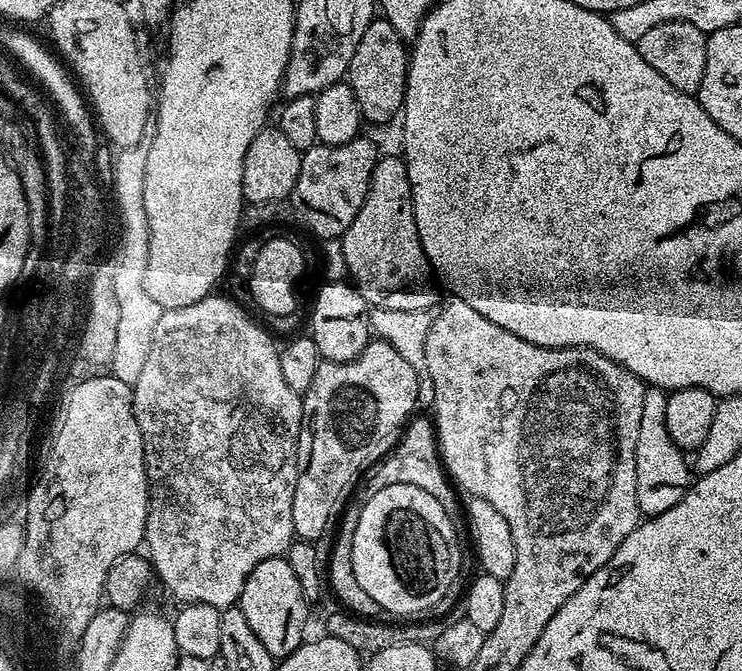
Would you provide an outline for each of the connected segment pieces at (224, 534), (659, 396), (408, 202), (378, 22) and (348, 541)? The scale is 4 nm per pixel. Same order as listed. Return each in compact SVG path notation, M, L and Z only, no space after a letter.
M209 294L201 298L198 302L194 302L190 306L182 306L181 308L169 308L161 311L158 318L158 326L154 326L154 342L150 342L150 355L146 357L146 366L142 366L142 374L138 374L136 383L132 385L132 409L136 415L136 421L140 423L142 430L142 442L144 443L144 461L146 462L146 474L148 475L148 513L146 514L146 526L144 527L144 543L143 547L148 548L146 551L147 559L150 561L152 571L168 587L168 592L174 599L180 600L184 604L205 604L206 606L214 606L218 609L226 609L233 607L239 601L242 594L242 586L246 586L246 578L250 578L250 574L254 570L254 566L258 566L258 562L266 562L266 558L274 558L275 556L284 556L288 547L294 542L296 531L294 530L294 486L296 485L296 476L298 470L298 442L300 441L300 423L302 422L302 396L301 393L290 390L290 386L286 386L286 378L282 375L282 362L280 361L280 353L278 344L275 344L238 305L232 300L227 300L224 296L216 296L217 294Z
M649 387L642 398L642 418L638 422L638 450L636 451L636 473L638 474L636 489L638 490L638 506L645 517L657 516L670 510L670 506L678 503L687 494L690 487L690 479L688 480L689 461L688 464L684 461L687 460L685 453L681 452L678 446L674 446L670 434L666 431L667 401L668 392L654 387Z
M381 155L377 159L366 202L362 202L362 210L358 210L354 222L350 222L339 241L351 283L372 308L426 310L437 307L432 264L422 250L414 222L410 174L399 155Z
M374 18L370 26L366 26L366 34L358 41L358 50L354 50L354 58L350 58L346 83L354 90L354 98L358 98L360 115L372 124L388 124L401 115L408 81L409 49L406 42L383 18Z
M419 416L409 419L406 427L401 431L395 448L384 457L382 463L375 469L376 477L368 485L365 483L363 486L357 487L352 499L348 501L348 505L339 517L338 527L335 529L336 537L331 537L330 540L326 584L330 592L332 588L333 594L336 595L336 600L340 603L337 605L341 609L351 612L353 616L376 618L381 615L378 602L374 602L374 598L370 598L370 594L366 594L366 590L362 590L362 585L358 583L358 578L354 574L354 546L352 545L354 530L358 530L358 517L362 515L362 506L366 506L366 502L370 498L374 498L374 494L378 494L378 490L386 490L386 486L398 486L399 484L418 486L418 490L426 490L426 494L434 494L434 498L438 498L438 502L442 502L442 510L446 510L446 518L456 522L459 521L459 518L463 519L466 514L462 507L462 500L460 504L459 498L461 499L461 497L444 467L444 461L440 459L440 442L436 438L436 425L429 417L427 420L426 417Z

